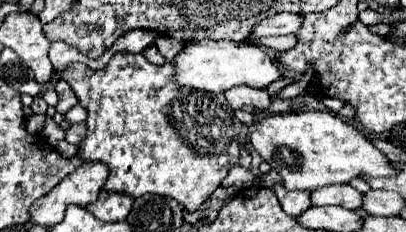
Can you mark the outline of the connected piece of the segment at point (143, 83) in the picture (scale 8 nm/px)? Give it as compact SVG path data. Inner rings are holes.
M170 38L167 62L155 66L143 54L117 52L103 70L91 70L85 64L71 64L61 72L61 78L71 86L79 104L87 110L87 136L77 146L77 156L83 162L103 162L109 166L105 192L119 192L131 198L145 194L167 196L195 212L227 176L229 166L239 162L241 122L235 118L223 94L207 94L205 90L187 90L171 82L173 58L183 44Z

